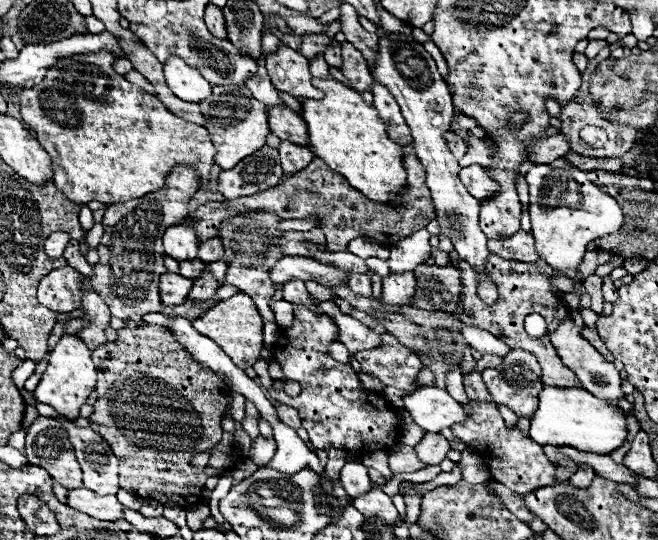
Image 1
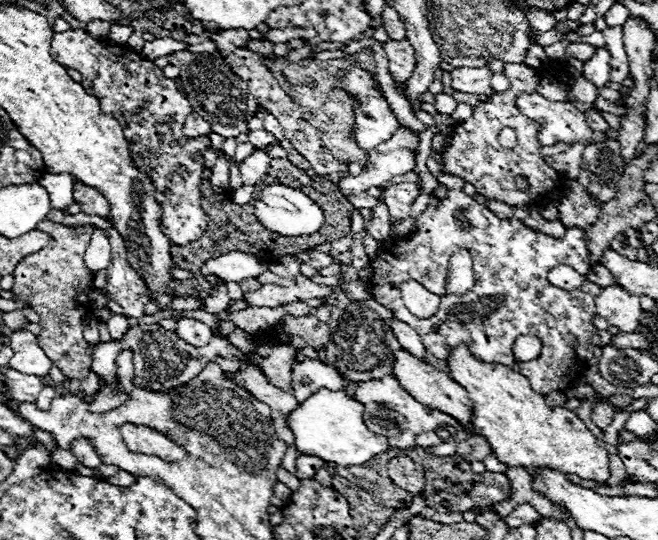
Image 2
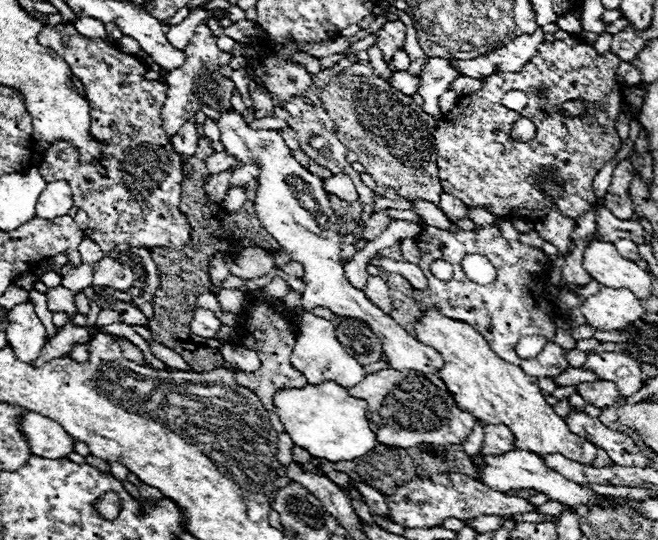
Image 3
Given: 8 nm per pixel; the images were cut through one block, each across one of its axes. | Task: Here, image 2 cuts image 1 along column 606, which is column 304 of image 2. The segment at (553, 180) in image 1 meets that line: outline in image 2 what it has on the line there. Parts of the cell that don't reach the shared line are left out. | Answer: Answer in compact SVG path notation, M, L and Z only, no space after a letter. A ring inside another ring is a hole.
M268 186L260 192L258 202L254 204L256 208L256 216L258 220L270 228L272 232L278 232L282 236L308 236L320 230L322 222L324 222L324 212L322 208L310 200L306 194L302 194L296 188L288 188L288 186Z

